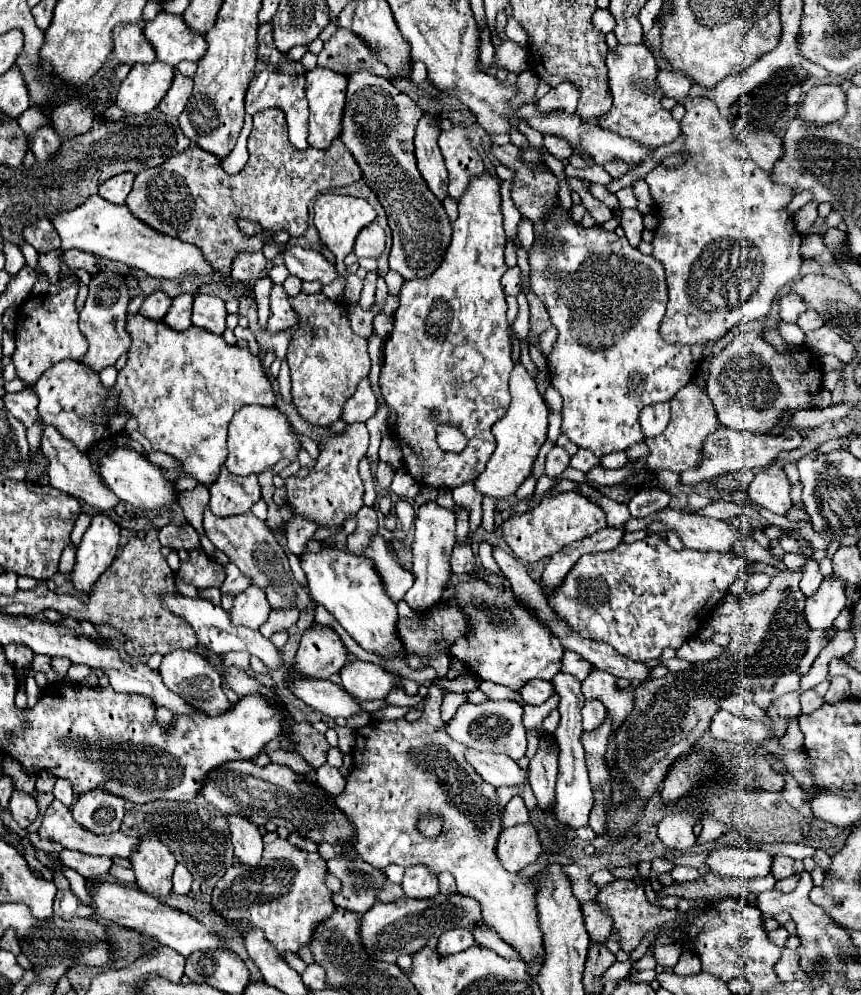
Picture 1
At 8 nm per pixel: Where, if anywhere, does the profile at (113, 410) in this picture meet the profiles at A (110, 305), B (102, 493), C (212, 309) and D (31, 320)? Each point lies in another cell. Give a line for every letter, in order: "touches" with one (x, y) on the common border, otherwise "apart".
A: touches (127, 333)
B: touches (65, 437)
C: touches (206, 330)
D: touches (54, 365)

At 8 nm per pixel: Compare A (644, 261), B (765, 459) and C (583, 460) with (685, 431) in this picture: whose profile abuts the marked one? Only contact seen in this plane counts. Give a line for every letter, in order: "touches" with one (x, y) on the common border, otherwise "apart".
A: touches (680, 389)
B: touches (701, 450)
C: touches (592, 468)

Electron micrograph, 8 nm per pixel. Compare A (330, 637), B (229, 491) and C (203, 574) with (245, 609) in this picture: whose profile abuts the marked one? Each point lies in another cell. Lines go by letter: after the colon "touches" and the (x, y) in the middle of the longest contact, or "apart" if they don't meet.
A: apart
B: apart
C: apart

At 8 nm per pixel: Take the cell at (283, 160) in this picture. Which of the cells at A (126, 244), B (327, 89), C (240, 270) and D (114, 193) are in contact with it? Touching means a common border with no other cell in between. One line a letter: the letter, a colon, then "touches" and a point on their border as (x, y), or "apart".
A: touches (171, 237)
B: touches (327, 149)
C: touches (238, 253)
D: touches (130, 190)

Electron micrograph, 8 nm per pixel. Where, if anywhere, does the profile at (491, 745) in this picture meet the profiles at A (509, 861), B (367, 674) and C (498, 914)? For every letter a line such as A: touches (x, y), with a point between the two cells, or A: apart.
A: apart
B: apart
C: touches (452, 738)

